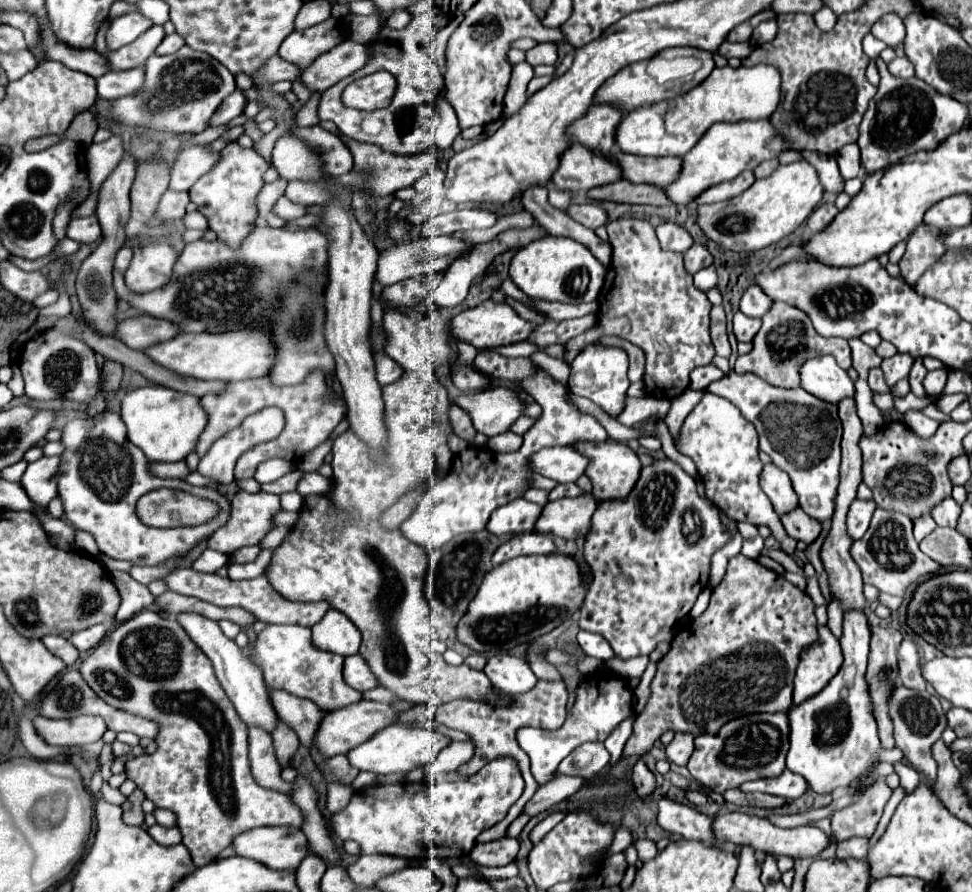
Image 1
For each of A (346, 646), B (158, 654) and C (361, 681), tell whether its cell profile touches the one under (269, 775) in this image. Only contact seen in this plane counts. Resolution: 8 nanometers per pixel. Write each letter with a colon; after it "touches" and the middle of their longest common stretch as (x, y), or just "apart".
A: apart
B: touches (251, 772)
C: apart

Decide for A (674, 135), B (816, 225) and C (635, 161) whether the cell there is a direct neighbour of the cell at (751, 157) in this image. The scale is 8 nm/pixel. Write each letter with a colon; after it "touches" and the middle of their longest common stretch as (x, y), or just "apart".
A: touches (724, 121)
B: apart
C: touches (679, 174)

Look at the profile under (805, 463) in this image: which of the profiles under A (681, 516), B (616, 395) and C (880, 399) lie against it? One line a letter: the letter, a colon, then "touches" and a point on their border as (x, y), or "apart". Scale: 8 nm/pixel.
A: apart
B: apart
C: apart

